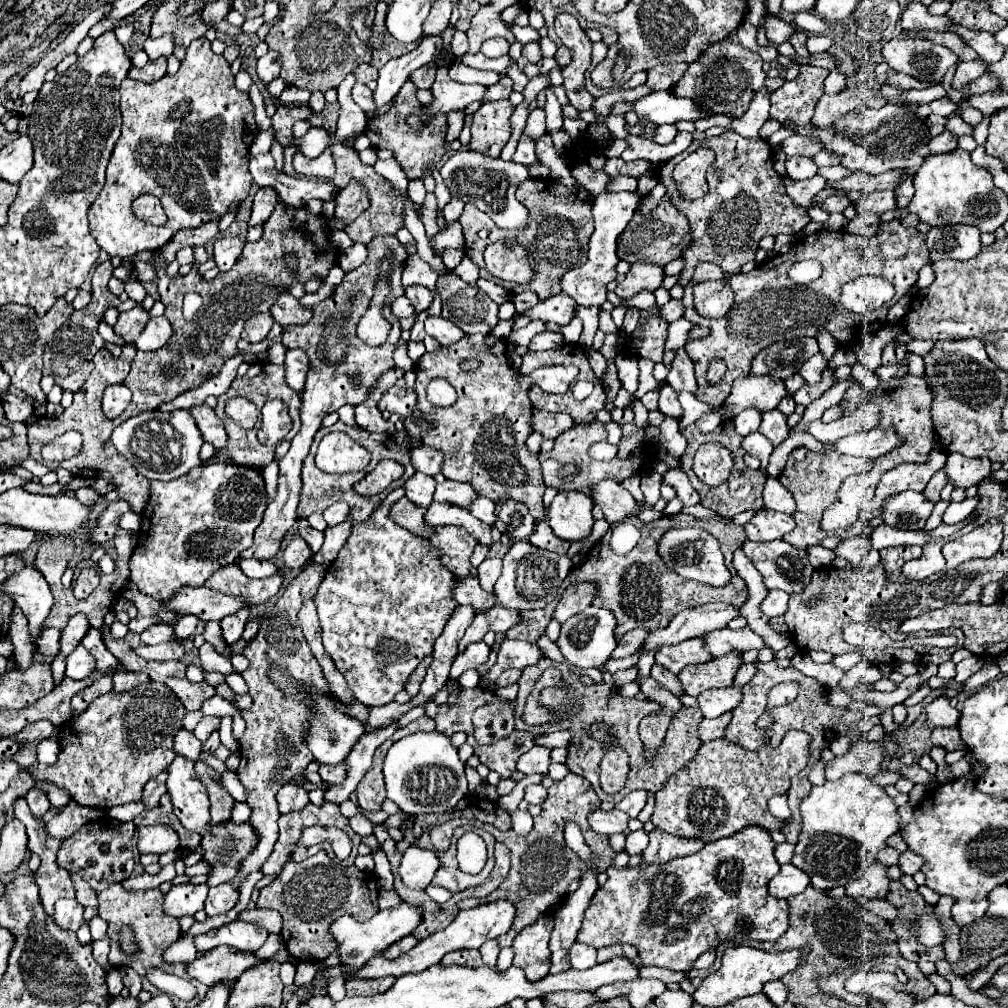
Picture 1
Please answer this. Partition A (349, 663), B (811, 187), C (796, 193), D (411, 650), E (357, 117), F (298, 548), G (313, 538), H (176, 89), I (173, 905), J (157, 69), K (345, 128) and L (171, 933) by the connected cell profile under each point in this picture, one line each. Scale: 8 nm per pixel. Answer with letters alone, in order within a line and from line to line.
A D
B C
E K
F
G
H
I
J
L

